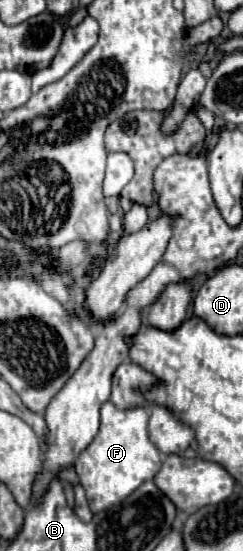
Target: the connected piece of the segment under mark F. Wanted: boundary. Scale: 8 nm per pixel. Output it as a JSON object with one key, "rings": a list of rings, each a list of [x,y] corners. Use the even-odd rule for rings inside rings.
{"rings":[[[105,402],[101,406],[99,434],[75,462],[79,484],[87,492],[87,500],[93,514],[123,502],[133,490],[137,490],[145,480],[151,480],[159,472],[161,452],[149,440],[147,422],[149,414],[143,406],[127,410],[119,410],[111,402]]]}

